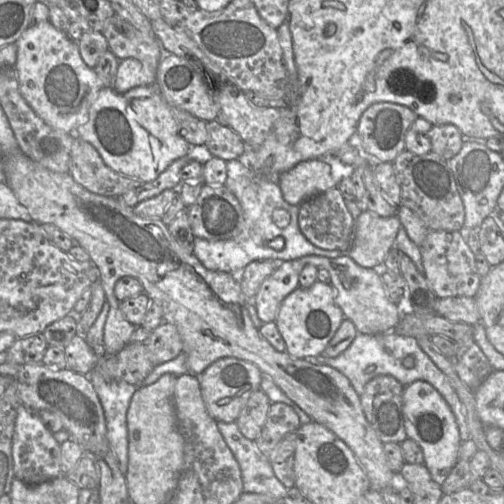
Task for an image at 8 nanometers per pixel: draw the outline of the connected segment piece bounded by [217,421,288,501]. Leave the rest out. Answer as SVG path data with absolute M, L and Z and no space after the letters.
M218 421L217 427L239 464L243 492L264 494L282 501L288 488L275 476L269 459L259 451L255 442L245 438L235 422Z

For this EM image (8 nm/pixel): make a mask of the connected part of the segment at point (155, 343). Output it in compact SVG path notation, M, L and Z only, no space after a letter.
M166 322L155 328L142 343L152 354L155 366L170 361L183 352L183 343L176 327Z

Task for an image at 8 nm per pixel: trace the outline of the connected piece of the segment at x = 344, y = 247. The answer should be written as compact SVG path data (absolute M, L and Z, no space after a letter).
M337 187L312 196L304 200L299 206L299 229L310 243L324 250L348 252L354 240L355 220Z

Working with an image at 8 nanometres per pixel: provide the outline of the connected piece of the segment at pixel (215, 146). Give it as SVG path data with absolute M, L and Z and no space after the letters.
M218 121L206 122L208 137L203 147L203 153L214 156L225 162L240 158L246 148L240 136L229 126Z

